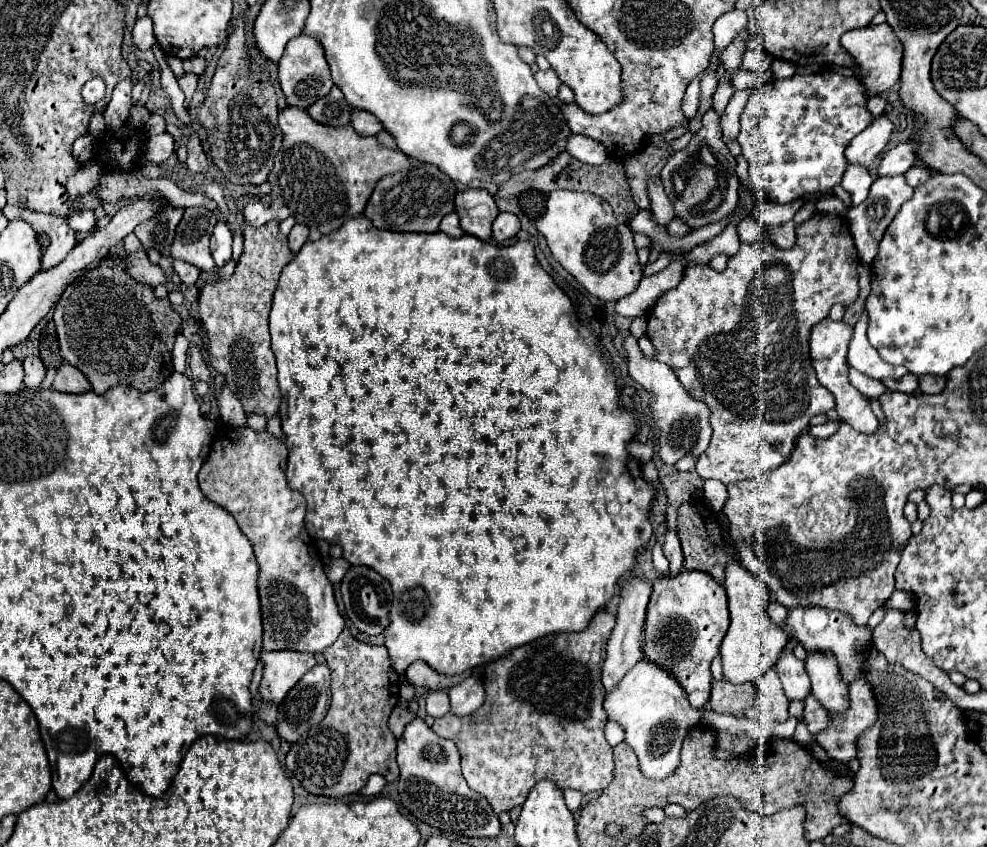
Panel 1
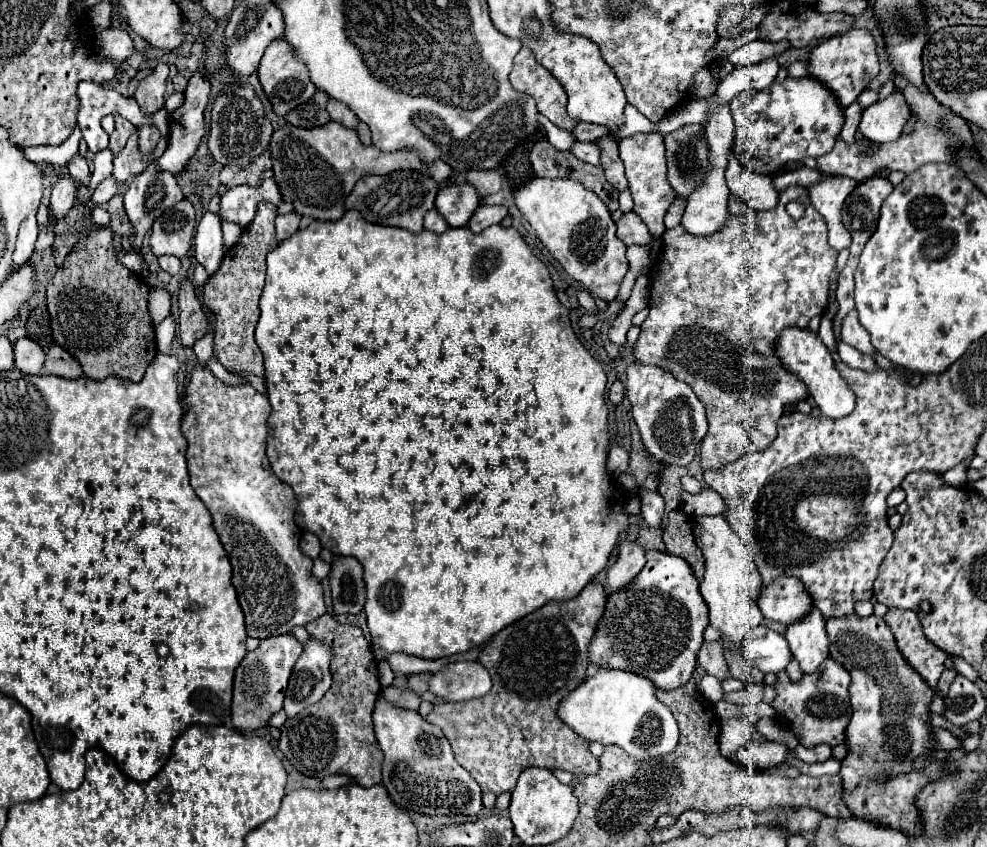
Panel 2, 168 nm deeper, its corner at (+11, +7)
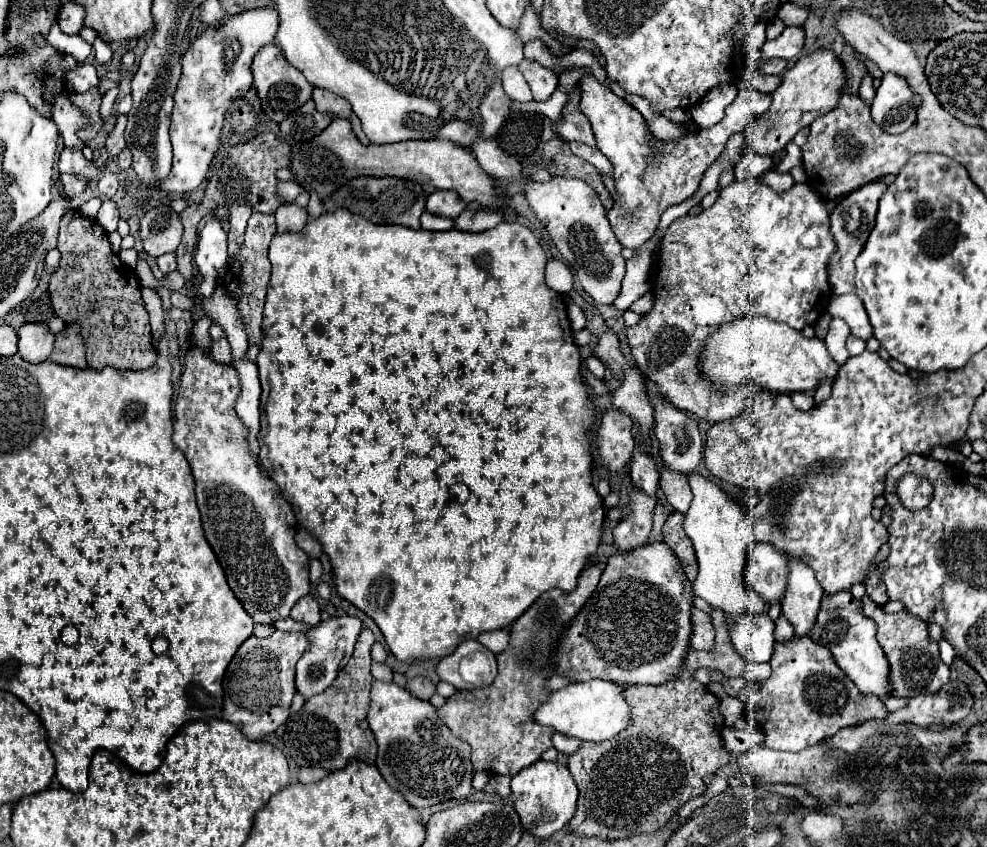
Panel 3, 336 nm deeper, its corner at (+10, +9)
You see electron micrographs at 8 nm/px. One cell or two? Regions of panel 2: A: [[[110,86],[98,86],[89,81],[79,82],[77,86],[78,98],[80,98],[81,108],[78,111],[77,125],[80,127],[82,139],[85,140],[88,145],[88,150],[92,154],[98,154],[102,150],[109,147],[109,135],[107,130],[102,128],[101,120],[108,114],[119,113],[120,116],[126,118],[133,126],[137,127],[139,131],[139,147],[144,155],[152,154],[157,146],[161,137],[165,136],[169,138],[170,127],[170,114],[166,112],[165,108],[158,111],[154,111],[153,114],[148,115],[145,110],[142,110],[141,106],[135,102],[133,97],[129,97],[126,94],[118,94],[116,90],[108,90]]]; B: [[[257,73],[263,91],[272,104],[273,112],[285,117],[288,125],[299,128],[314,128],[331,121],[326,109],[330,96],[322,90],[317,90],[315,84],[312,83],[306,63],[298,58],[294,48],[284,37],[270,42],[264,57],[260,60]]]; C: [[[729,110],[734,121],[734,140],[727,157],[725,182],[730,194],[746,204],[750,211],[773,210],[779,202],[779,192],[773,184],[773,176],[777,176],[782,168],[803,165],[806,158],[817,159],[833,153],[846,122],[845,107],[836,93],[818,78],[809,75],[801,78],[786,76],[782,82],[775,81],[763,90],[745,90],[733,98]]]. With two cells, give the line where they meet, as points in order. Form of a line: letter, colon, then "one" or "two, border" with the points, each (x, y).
A: two, border (137, 127), (140, 124), (152, 125), (159, 131), (161, 136)
B: two, border (317, 90), (300, 105), (296, 105), (285, 117)
C: two, border (731, 150), (735, 159), (740, 164), (761, 175), (770, 175), (772, 177)

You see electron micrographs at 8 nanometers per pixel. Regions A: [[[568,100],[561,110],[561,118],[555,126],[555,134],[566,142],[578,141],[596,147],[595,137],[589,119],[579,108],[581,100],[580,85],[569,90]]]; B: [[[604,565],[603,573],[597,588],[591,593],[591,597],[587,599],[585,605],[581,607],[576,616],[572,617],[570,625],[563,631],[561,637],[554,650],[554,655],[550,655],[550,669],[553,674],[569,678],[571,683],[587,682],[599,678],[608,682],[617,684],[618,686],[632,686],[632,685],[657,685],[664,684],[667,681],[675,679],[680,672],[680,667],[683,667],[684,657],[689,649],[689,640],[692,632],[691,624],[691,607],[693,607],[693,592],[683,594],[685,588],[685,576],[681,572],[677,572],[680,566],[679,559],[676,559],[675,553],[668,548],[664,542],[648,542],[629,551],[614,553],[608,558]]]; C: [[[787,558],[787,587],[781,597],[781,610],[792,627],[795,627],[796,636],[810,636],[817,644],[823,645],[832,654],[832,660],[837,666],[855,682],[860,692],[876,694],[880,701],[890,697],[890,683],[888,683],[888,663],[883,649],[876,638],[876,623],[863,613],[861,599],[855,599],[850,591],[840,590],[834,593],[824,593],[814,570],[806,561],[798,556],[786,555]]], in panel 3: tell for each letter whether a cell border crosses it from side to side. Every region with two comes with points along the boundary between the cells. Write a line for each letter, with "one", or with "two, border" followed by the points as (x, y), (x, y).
A: one
B: one
C: two, border (823, 592), (818, 611), (810, 627), (809, 635)

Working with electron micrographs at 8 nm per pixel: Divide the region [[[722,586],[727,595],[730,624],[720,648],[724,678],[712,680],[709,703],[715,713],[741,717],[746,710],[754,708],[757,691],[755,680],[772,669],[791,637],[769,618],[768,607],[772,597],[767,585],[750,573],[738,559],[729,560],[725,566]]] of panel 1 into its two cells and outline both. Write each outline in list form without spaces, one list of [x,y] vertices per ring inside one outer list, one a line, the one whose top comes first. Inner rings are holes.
[[[738,559],[729,560],[725,566],[722,586],[730,614],[730,624],[720,648],[724,678],[734,684],[755,682],[765,671],[772,669],[791,637],[769,618],[768,607],[772,597],[767,585],[750,573]]]
[[[725,678],[711,682],[709,703],[715,713],[744,716],[749,708],[754,708],[757,685],[754,682],[734,684]]]

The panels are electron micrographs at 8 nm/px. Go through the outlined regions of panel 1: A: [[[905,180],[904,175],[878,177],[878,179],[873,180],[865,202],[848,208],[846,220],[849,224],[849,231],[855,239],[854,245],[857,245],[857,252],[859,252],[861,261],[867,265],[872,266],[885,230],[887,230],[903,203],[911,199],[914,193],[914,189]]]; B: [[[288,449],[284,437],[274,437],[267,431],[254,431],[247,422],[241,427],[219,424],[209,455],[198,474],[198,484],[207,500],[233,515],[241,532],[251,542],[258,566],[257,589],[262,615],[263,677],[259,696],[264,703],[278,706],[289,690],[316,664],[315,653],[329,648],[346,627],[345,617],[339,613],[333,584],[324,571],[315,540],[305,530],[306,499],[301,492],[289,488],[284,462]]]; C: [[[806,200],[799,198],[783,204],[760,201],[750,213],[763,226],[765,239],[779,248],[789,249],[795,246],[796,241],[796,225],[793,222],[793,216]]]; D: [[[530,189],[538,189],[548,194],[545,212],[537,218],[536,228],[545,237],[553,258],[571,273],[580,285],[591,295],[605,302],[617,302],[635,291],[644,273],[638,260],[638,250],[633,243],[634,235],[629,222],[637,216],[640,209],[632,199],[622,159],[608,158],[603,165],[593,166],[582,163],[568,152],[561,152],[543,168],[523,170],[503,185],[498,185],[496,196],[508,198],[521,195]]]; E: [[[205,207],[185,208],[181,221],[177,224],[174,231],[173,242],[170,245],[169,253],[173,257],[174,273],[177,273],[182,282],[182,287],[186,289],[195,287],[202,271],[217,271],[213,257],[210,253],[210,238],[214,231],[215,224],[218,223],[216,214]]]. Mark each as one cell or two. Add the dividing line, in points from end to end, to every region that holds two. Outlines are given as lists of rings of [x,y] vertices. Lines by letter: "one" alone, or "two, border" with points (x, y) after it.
A: one
B: two, border (262, 650), (294, 649), (314, 653)
C: two, border (792, 220), (784, 221), (781, 224), (765, 224), (763, 226)
D: two, border (548, 194), (567, 187), (593, 192), (610, 206), (618, 220), (628, 224)
E: two, border (174, 260), (180, 259), (191, 262), (201, 272)

